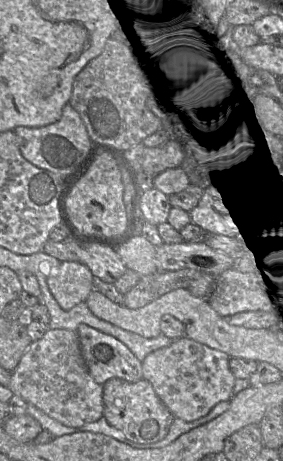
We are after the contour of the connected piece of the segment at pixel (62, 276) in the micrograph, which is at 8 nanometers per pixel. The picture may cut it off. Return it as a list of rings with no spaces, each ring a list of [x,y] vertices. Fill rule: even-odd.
[[[61,262],[47,278],[47,286],[63,310],[70,310],[85,302],[93,291],[91,271],[80,262]]]

